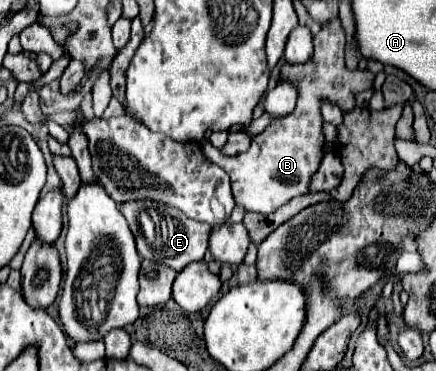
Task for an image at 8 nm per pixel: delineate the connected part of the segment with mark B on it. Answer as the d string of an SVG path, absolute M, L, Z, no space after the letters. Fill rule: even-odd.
M332 20L324 26L314 38L314 56L302 66L286 64L282 68L280 80L290 78L298 84L298 104L290 116L274 120L264 132L252 138L252 144L246 152L236 156L224 156L208 140L202 140L202 150L210 162L226 170L232 180L232 194L238 206L258 214L270 214L276 208L284 206L296 196L308 192L310 176L318 170L322 160L322 116L320 100L330 98L344 112L352 110L356 104L356 94L374 88L374 74L370 70L348 70L344 62L344 30L340 20Z

